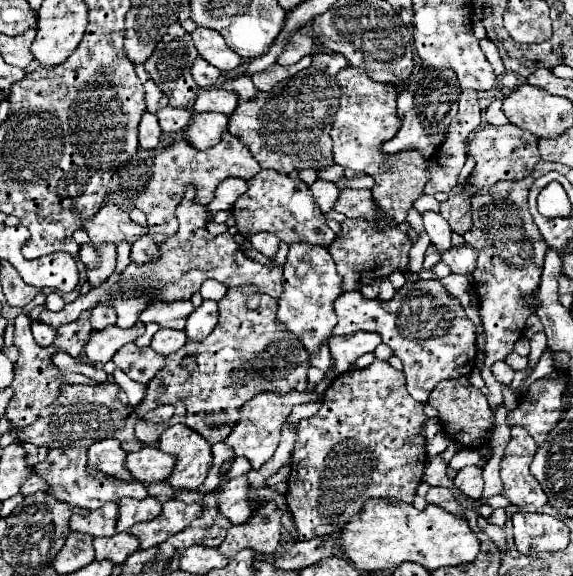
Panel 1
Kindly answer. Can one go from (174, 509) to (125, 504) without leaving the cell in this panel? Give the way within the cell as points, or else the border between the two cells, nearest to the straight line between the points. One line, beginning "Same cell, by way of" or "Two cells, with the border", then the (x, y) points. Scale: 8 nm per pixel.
Two cells, with the border (128, 532), (135, 524), (144, 521), (151, 521), (152, 519), (158, 517), (158, 515), (162, 512), (163, 505)

